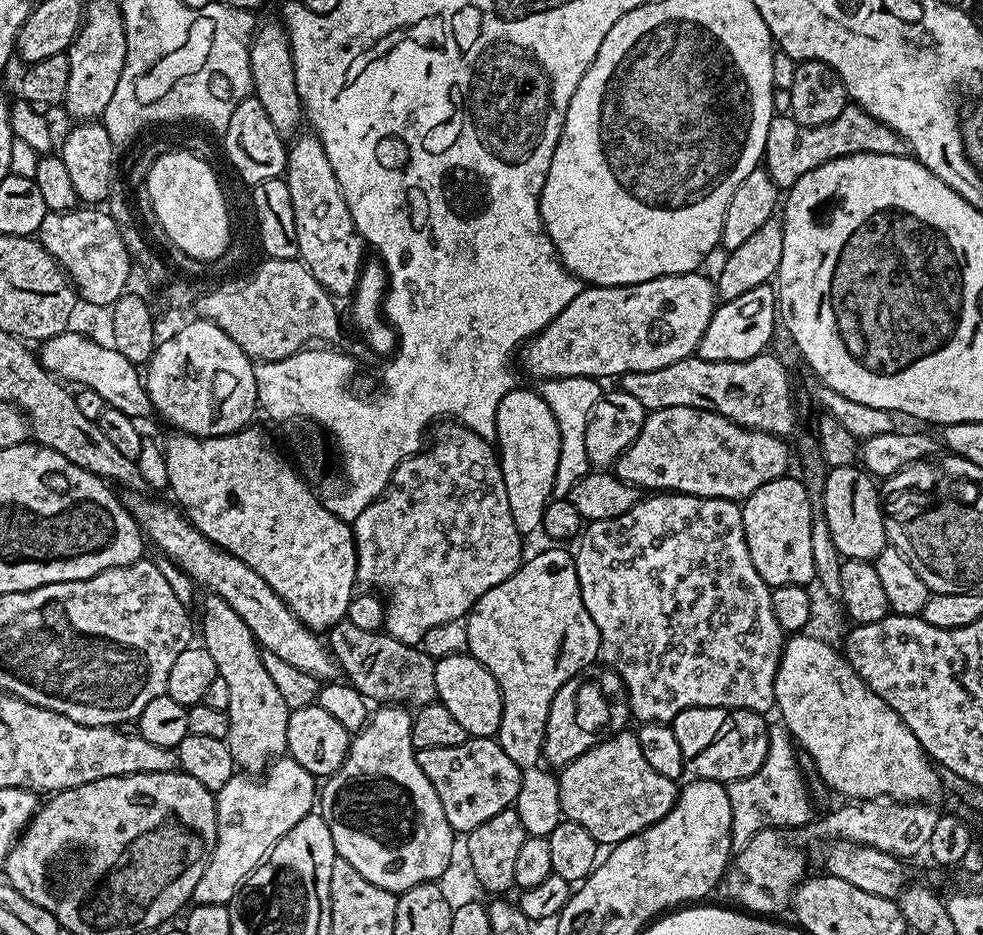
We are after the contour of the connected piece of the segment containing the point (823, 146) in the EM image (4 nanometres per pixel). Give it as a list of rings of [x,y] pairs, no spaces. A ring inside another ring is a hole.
[[[849,106],[834,118],[834,122],[826,122],[822,126],[807,128],[802,126],[790,114],[773,115],[770,126],[766,130],[766,146],[762,167],[770,174],[776,187],[787,190],[802,178],[802,174],[810,174],[818,166],[831,160],[846,158],[854,154],[890,154],[901,155],[902,141],[899,134],[890,130],[881,120],[855,106]]]

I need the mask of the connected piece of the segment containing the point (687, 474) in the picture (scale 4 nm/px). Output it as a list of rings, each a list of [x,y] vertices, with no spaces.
[[[670,406],[649,411],[645,415],[638,438],[634,438],[632,445],[616,459],[614,475],[641,490],[667,490],[683,492],[686,496],[743,502],[750,494],[754,494],[754,490],[758,490],[758,486],[766,486],[766,482],[774,482],[789,471],[788,448],[784,444],[787,443],[779,436],[760,432],[756,428],[744,428],[717,412]]]

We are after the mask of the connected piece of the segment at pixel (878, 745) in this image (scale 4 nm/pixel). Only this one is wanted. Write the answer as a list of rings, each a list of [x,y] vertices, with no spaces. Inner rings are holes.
[[[796,634],[784,645],[774,684],[775,711],[788,727],[799,747],[816,763],[816,772],[836,792],[852,802],[887,798],[901,802],[932,802],[942,789],[942,776],[937,765],[929,760],[918,738],[898,718],[866,682],[848,665],[848,661],[833,645],[805,634]]]

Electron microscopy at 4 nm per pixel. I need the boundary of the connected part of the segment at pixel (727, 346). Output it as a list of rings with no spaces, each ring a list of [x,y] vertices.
[[[771,283],[754,286],[754,290],[746,290],[742,298],[723,301],[717,307],[710,318],[710,326],[706,326],[706,334],[702,334],[698,355],[710,362],[749,360],[761,355],[773,343],[773,332],[777,325],[777,289]]]

